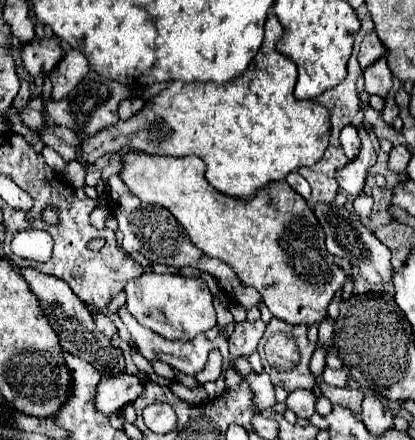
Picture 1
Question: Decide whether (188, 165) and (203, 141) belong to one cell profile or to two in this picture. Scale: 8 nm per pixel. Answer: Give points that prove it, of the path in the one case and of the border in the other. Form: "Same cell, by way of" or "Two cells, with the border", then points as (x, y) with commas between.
Two cells, with the border (136, 150), (146, 152), (147, 154), (168, 157), (198, 156), (206, 165), (205, 178), (207, 182), (215, 190), (233, 197)

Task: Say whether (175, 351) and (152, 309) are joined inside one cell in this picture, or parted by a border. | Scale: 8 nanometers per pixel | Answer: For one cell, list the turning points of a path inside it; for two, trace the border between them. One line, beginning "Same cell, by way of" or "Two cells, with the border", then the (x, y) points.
Two cells, with the border (136, 320), (145, 328), (152, 330), (154, 333), (159, 334), (159, 336), (163, 336), (163, 338), (181, 342), (192, 340)

